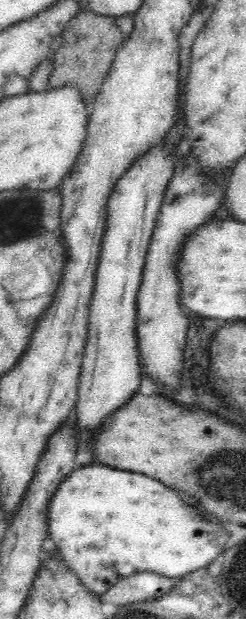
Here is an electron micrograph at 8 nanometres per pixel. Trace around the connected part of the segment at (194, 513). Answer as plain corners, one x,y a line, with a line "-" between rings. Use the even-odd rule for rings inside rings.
84,465
65,478
50,498
46,525
48,536
55,544
56,552
76,573
80,582
98,596
104,594
121,578
139,572
154,572
160,576
179,579
189,572
207,567
228,540
228,530
215,515
209,519
200,506
184,502
181,492
171,490
151,477
128,472
106,465

